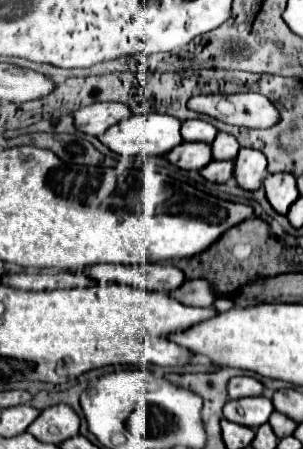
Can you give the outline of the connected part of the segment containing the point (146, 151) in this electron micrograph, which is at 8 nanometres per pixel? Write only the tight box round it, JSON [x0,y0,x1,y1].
[98,113,182,157]

